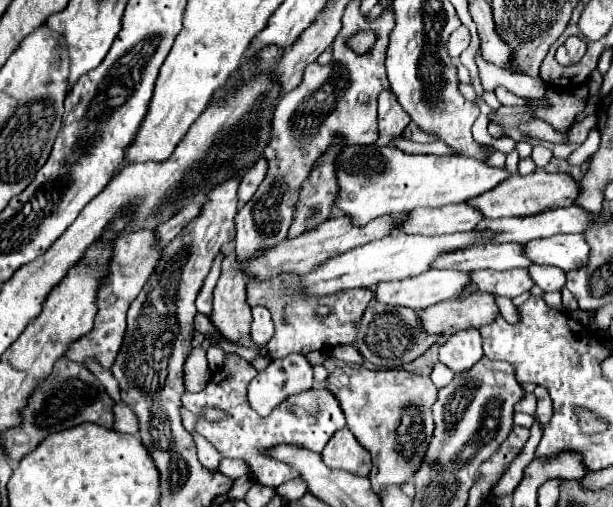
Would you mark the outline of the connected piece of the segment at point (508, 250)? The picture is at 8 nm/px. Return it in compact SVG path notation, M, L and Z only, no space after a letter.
M503 243L503 245L473 245L473 249L459 249L457 253L447 253L447 257L437 257L433 269L457 269L463 273L477 269L505 271L513 267L529 267L531 261L523 255L523 245Z

